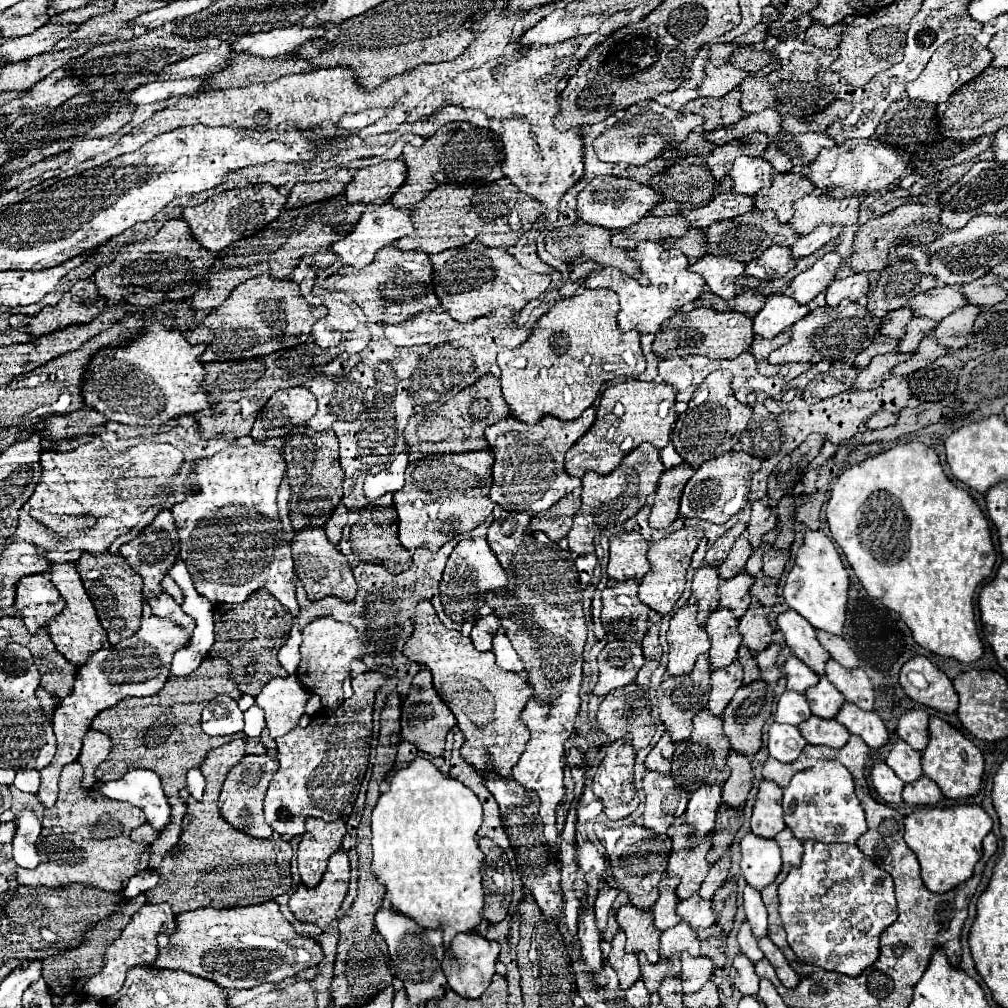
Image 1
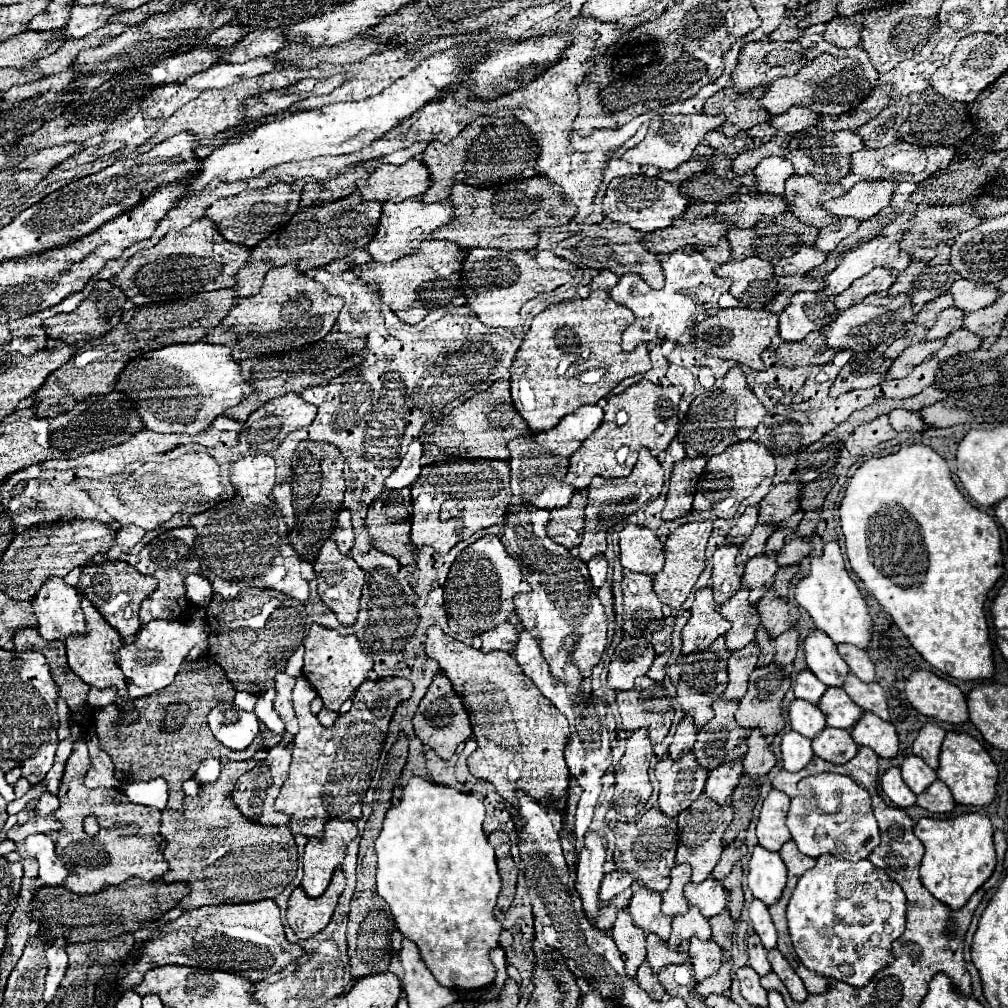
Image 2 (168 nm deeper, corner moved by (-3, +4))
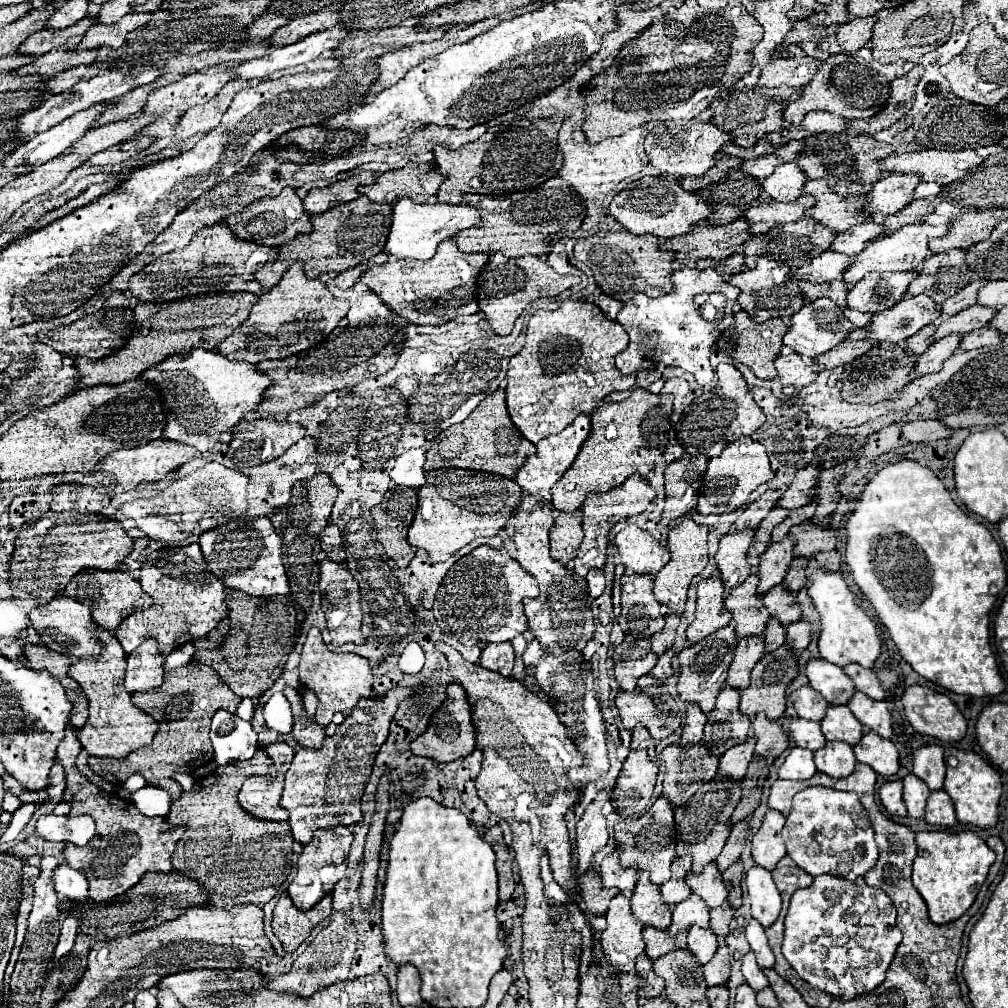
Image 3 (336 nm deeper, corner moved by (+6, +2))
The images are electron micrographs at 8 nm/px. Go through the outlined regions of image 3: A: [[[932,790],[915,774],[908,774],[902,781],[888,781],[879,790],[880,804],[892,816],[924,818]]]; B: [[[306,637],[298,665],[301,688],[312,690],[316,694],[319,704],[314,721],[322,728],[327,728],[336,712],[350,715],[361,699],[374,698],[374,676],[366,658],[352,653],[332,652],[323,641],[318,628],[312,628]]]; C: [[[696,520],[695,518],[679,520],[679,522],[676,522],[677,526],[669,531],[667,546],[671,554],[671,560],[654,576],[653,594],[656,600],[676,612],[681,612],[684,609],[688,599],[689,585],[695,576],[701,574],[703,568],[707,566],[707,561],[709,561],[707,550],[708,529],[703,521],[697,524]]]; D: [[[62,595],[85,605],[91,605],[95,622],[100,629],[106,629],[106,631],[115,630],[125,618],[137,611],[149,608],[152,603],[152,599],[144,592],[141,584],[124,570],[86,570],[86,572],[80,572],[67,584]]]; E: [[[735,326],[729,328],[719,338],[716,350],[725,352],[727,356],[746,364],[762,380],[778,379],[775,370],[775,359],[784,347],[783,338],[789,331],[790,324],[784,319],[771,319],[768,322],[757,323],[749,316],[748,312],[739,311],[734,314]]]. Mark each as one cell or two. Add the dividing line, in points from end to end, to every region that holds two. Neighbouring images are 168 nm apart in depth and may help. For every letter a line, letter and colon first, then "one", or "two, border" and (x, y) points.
A: two, border (902, 782), (902, 798), (908, 814)
B: one
C: one
D: one
E: one

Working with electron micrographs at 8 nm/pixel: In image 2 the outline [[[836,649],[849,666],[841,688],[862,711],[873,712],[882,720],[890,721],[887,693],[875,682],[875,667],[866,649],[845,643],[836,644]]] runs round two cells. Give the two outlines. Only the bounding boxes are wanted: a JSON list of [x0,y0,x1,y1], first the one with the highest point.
[[836,643,875,682],[842,672,890,721]]

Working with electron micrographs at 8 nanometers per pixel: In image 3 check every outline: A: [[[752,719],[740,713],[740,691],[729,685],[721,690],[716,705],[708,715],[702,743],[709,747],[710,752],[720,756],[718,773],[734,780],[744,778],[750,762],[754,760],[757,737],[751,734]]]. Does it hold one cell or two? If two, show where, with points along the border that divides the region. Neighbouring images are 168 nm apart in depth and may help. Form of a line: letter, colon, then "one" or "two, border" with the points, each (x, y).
A: two, border (751, 734), (740, 743), (736, 743), (727, 749), (720, 756)

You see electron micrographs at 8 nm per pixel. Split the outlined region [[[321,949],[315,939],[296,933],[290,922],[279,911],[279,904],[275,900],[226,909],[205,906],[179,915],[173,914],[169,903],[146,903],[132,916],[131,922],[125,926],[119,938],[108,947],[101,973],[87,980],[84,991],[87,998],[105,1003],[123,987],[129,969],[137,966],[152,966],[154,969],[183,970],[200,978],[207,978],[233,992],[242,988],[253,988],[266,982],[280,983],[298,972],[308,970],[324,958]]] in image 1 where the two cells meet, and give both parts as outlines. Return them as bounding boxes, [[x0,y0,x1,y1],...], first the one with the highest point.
[[153,900,324,992],[84,903,176,1003]]

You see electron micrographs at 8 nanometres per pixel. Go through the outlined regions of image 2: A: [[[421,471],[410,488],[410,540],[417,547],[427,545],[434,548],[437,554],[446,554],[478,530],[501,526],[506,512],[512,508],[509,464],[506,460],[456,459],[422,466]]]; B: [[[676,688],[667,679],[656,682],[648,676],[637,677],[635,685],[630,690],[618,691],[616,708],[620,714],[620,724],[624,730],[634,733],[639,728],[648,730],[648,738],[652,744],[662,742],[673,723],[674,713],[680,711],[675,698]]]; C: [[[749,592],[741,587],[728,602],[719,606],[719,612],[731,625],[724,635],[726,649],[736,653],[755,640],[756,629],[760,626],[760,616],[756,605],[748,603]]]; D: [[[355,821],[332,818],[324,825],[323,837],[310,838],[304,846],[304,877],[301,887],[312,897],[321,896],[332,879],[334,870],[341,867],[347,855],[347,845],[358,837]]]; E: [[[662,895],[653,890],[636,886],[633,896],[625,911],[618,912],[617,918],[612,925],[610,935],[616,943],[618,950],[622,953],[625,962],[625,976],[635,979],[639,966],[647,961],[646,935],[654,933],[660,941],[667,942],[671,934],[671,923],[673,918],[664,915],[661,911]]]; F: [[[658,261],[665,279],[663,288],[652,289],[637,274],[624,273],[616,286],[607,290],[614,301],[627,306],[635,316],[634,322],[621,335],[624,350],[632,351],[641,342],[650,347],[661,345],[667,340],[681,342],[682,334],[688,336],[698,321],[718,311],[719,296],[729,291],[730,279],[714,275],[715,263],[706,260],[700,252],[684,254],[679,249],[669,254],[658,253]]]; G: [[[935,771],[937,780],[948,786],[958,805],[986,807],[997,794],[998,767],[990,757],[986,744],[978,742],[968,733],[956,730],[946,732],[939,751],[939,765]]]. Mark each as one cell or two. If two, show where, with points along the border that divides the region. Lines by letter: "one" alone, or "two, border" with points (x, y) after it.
A: one
B: one
C: one
D: one
E: two, border (625, 910), (628, 912), (632, 922), (646, 933)
F: one
G: one

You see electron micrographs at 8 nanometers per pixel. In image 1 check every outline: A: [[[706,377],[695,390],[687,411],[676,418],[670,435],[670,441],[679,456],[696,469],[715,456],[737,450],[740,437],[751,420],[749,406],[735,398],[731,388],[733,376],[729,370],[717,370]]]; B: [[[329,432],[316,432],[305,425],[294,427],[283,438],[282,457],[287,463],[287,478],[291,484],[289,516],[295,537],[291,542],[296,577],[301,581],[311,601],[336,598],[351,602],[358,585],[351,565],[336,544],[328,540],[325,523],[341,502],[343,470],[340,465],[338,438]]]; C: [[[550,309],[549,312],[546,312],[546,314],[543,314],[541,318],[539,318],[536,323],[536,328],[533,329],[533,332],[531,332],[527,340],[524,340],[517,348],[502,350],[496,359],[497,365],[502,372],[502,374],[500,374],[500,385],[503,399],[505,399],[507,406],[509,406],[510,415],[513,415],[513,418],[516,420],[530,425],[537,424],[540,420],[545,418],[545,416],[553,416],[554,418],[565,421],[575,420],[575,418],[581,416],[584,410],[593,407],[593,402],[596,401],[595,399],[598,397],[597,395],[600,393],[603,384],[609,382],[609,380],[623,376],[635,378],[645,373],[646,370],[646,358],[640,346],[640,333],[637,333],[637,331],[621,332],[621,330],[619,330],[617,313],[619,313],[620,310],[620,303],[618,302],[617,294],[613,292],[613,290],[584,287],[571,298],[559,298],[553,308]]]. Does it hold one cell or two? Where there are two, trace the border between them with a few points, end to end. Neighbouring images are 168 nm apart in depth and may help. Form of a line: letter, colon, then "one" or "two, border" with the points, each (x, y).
A: one
B: two, border (323, 527), (305, 526), (296, 533)
C: one

